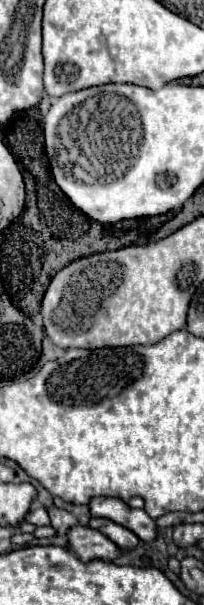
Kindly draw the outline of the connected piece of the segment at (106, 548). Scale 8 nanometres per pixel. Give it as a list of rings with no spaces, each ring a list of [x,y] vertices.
[[[75,525],[67,531],[67,547],[85,563],[93,559],[113,561],[121,555],[119,547],[113,541],[109,541],[99,531],[83,525]]]

